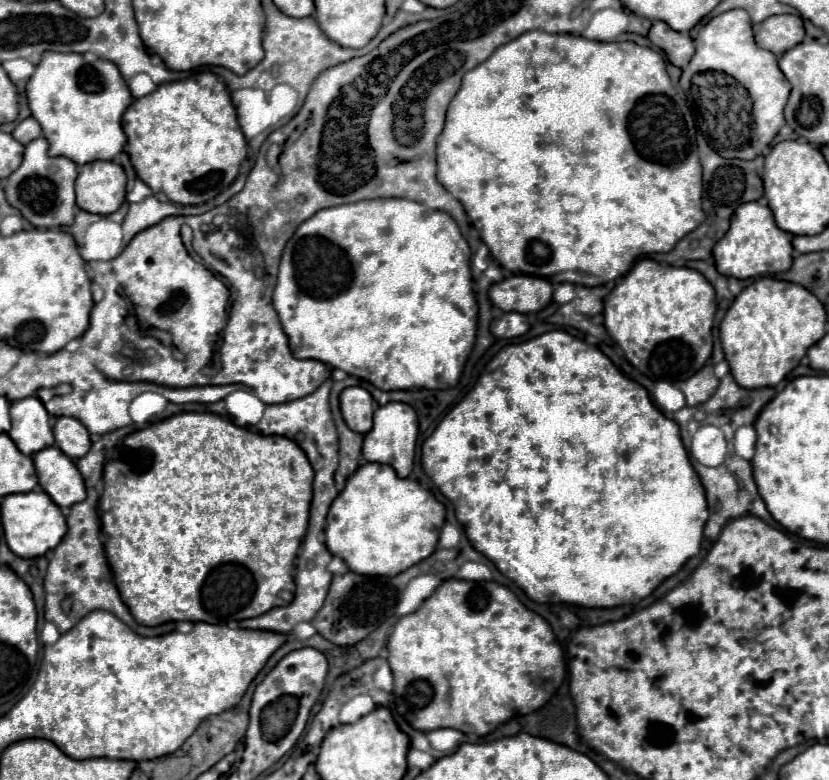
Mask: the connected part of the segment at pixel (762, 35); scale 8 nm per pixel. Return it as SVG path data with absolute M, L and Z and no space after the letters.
M781 14L781 16L771 16L759 24L753 26L755 30L755 40L761 48L773 52L775 56L785 54L793 46L797 46L803 36L803 20L795 14Z

